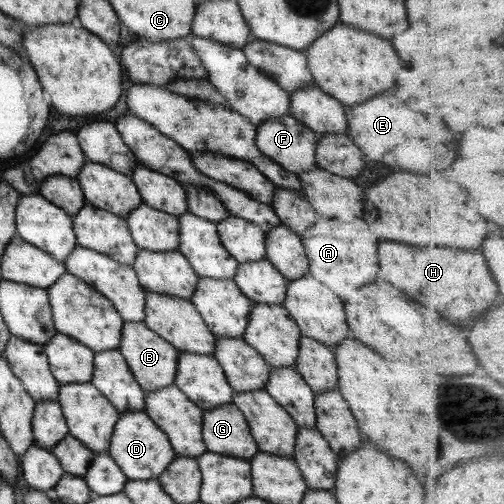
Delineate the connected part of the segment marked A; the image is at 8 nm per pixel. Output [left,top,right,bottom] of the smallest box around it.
[300,215,389,301]

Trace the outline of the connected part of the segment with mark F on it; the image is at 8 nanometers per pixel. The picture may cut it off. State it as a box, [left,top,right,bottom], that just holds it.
[254,114,317,176]

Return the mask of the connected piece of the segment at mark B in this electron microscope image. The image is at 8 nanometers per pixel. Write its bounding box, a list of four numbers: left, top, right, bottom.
[117,322,179,393]

